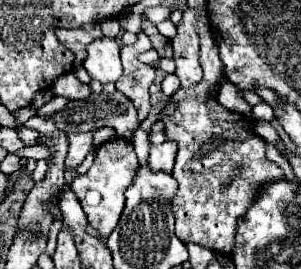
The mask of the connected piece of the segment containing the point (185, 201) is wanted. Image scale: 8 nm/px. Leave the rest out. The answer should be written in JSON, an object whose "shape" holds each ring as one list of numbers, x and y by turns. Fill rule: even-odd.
{"shape":[[198,23,198,37,200,37,200,64,203,69,203,79,190,87,190,89,180,89,172,95,172,99,178,99,178,109,172,117,164,117,166,123,166,133,170,141,178,143,178,155,176,155,176,165,172,171,172,177,178,181,178,193,174,195,172,201,172,211,176,217,176,237,184,243,198,243,214,253,232,253,234,249,234,235,236,235,236,221,238,217,254,203,254,193,258,187,266,181,282,179,284,173,282,169,266,159,266,145,264,139,254,133,254,123,234,111,224,109,216,101,216,87,220,85,224,77,222,61,218,57,218,47,212,41,210,27]]}

